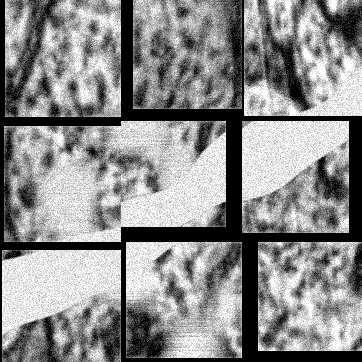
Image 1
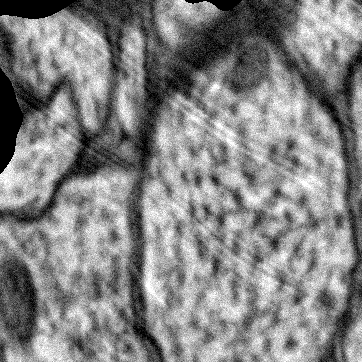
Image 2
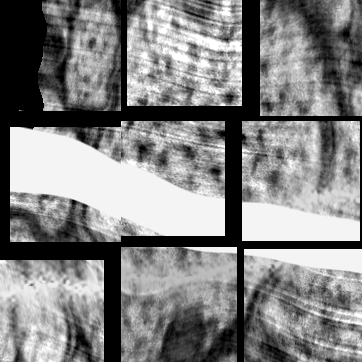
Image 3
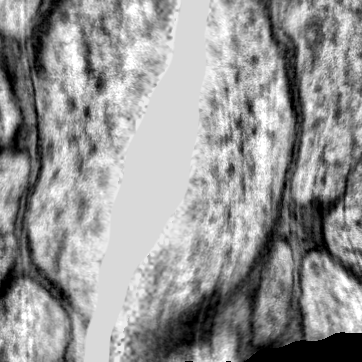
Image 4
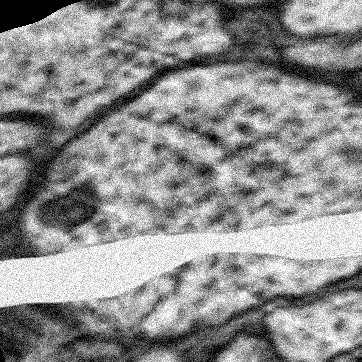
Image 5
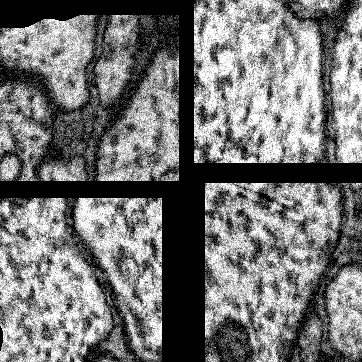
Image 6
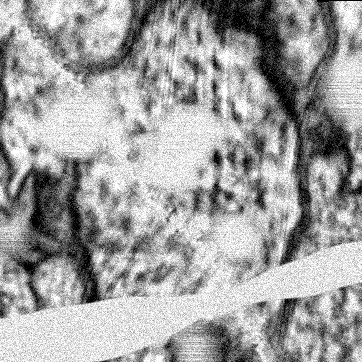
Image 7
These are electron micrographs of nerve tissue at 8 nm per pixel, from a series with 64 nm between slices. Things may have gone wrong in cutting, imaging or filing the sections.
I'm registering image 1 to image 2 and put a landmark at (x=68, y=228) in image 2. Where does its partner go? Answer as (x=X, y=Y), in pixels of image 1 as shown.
(x=299, y=198)

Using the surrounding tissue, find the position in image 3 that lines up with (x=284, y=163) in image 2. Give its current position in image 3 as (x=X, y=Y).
(x=158, y=76)

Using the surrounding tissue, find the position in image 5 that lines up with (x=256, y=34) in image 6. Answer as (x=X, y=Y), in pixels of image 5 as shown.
(x=354, y=167)

